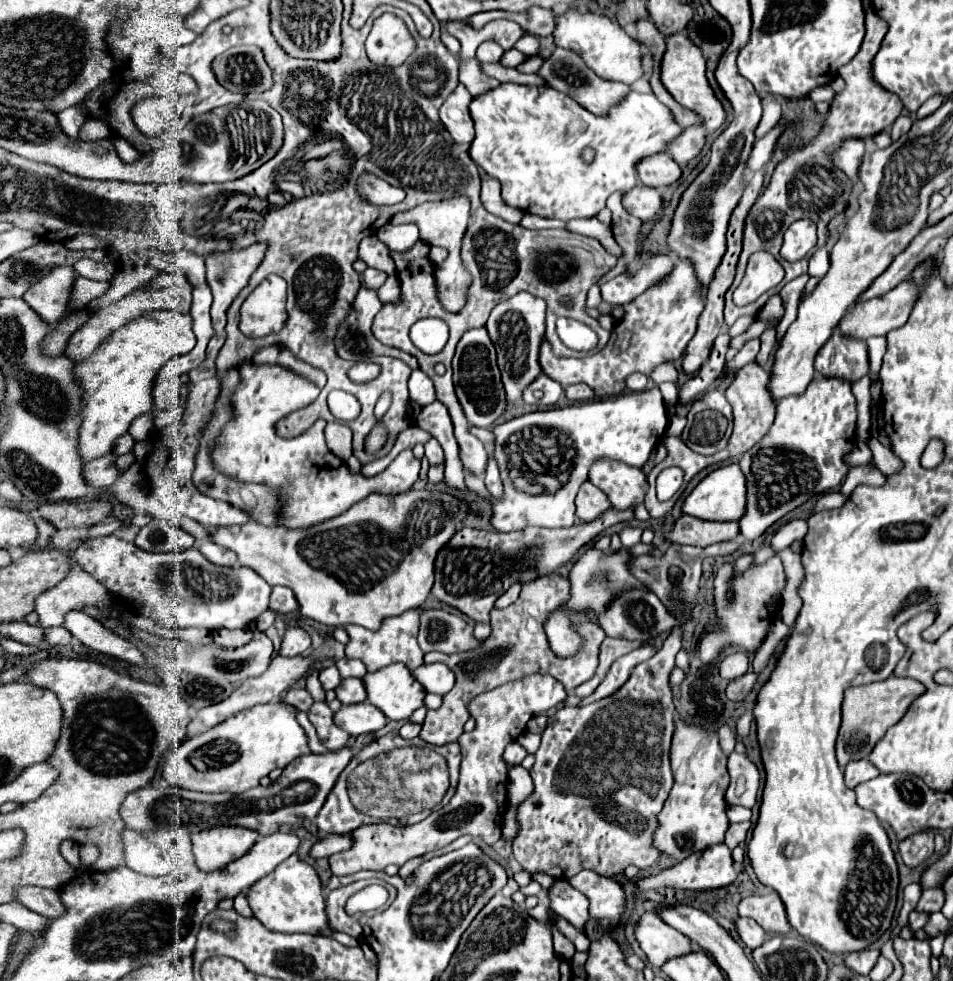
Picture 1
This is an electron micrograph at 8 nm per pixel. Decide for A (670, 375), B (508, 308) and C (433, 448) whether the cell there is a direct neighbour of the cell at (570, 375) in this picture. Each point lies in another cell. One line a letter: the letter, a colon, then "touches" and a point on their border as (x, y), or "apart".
A: touches (658, 364)
B: touches (539, 355)
C: apart

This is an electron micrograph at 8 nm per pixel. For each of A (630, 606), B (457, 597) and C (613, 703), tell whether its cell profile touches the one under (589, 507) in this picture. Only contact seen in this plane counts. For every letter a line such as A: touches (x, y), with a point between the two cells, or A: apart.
A: apart
B: touches (599, 517)
C: apart

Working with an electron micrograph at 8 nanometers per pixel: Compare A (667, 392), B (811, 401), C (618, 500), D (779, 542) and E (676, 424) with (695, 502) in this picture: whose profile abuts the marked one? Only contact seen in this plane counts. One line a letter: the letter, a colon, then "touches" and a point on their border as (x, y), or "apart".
A: apart
B: touches (746, 490)
C: apart
D: apart
E: apart

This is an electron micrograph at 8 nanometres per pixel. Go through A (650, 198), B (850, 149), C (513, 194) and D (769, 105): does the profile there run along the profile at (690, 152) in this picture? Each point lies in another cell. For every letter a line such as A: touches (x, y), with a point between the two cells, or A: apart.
A: apart
B: apart
C: touches (674, 139)
D: apart

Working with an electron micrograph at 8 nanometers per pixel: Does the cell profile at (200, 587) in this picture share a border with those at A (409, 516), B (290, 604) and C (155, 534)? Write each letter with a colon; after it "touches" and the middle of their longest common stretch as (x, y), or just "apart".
A: touches (257, 574)
B: touches (269, 596)
C: touches (161, 552)

